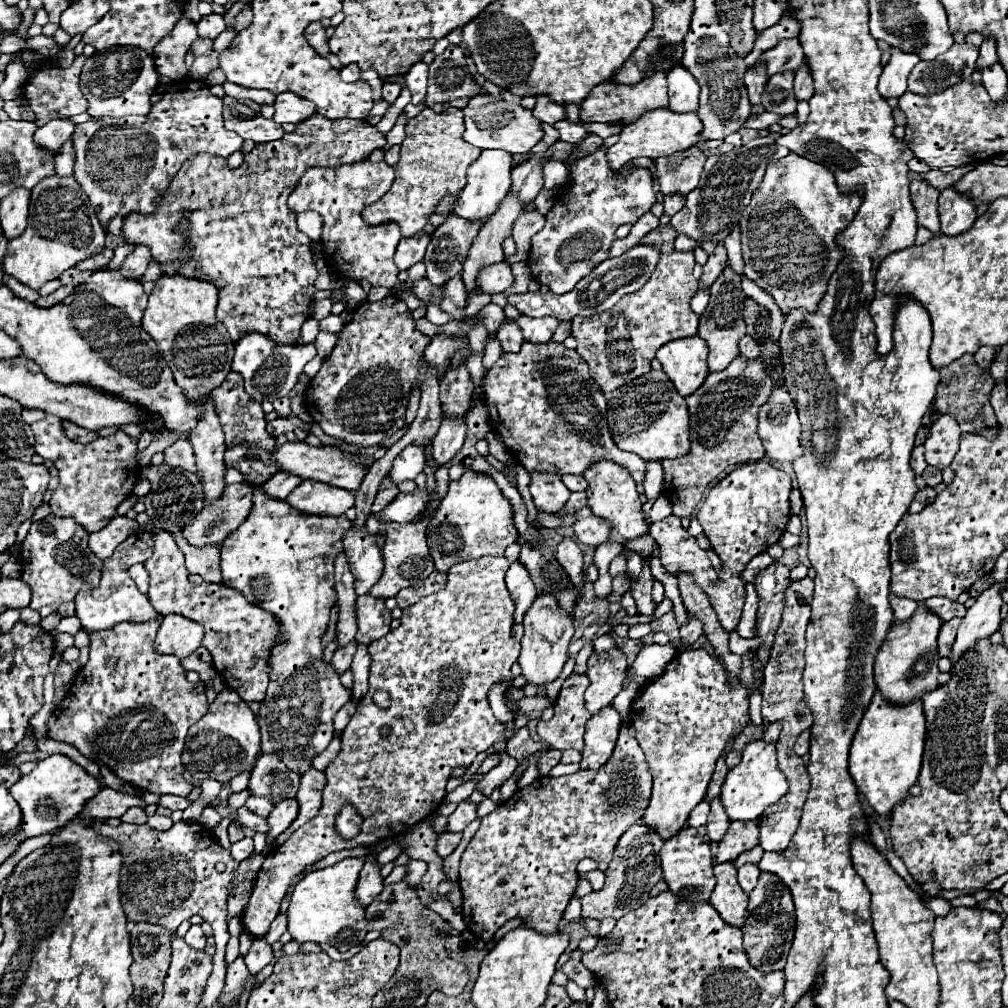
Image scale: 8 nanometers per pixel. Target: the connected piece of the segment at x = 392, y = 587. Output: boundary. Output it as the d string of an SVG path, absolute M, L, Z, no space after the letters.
M450 463L436 469L436 493L438 493L438 499L436 499L436 503L432 503L428 507L428 517L424 517L418 523L392 523L392 525L388 525L388 529L386 529L386 545L382 547L384 573L378 579L378 583L370 589L370 595L382 597L382 599L396 597L398 591L402 591L404 587L416 585L416 581L426 579L436 569L434 561L430 557L428 545L426 545L426 525L428 525L434 509L438 507L438 501L444 497L446 489L448 489L448 469L450 469Z

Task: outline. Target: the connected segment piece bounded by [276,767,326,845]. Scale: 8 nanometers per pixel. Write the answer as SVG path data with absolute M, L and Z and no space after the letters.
M314 767L300 777L300 789L296 795L300 811L298 811L298 817L294 819L294 823L276 838L278 845L283 844L298 827L302 827L306 821L310 821L318 813L320 803L322 803L324 785L326 785L324 771L318 771Z

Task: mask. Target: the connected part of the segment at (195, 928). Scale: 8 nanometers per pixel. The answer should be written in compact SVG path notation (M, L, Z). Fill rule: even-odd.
M192 925L190 929L188 929L188 933L184 935L184 941L192 947L192 949L198 949L198 951L202 951L204 949L204 945L206 945L206 941L204 941L206 937L204 937L204 933L202 933L202 929L200 929L200 925Z

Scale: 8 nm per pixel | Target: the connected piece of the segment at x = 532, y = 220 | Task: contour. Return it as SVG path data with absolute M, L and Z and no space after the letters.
M524 211L516 219L516 223L512 227L512 239L516 241L516 253L510 257L506 257L505 261L510 264L526 261L528 251L530 251L530 239L542 227L544 227L544 215L542 213L538 213L538 211Z

